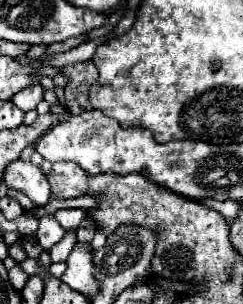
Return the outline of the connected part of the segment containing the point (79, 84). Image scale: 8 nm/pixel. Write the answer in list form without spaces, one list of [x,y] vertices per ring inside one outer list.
[[[92,61],[86,63],[76,63],[76,65],[66,65],[64,75],[68,77],[68,87],[64,89],[66,93],[66,107],[72,115],[80,115],[82,111],[92,109],[88,101],[88,89],[98,81],[98,69]]]

